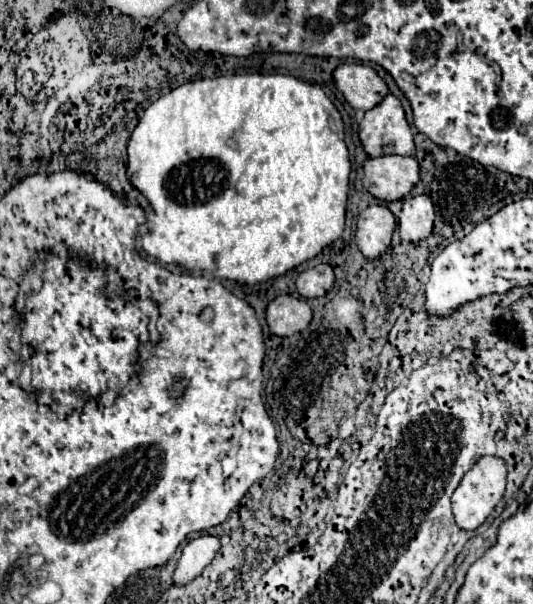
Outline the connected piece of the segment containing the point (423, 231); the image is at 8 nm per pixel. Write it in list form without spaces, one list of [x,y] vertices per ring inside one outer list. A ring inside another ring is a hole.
[[[410,195],[404,199],[398,219],[398,231],[402,241],[422,241],[434,227],[434,203],[428,195]]]

